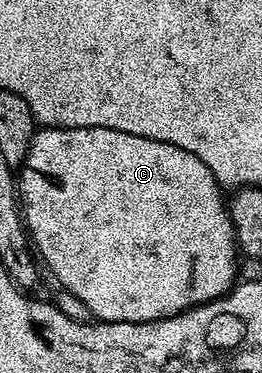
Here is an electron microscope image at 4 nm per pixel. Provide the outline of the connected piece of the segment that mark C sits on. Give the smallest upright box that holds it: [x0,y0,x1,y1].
[16,126,239,322]

